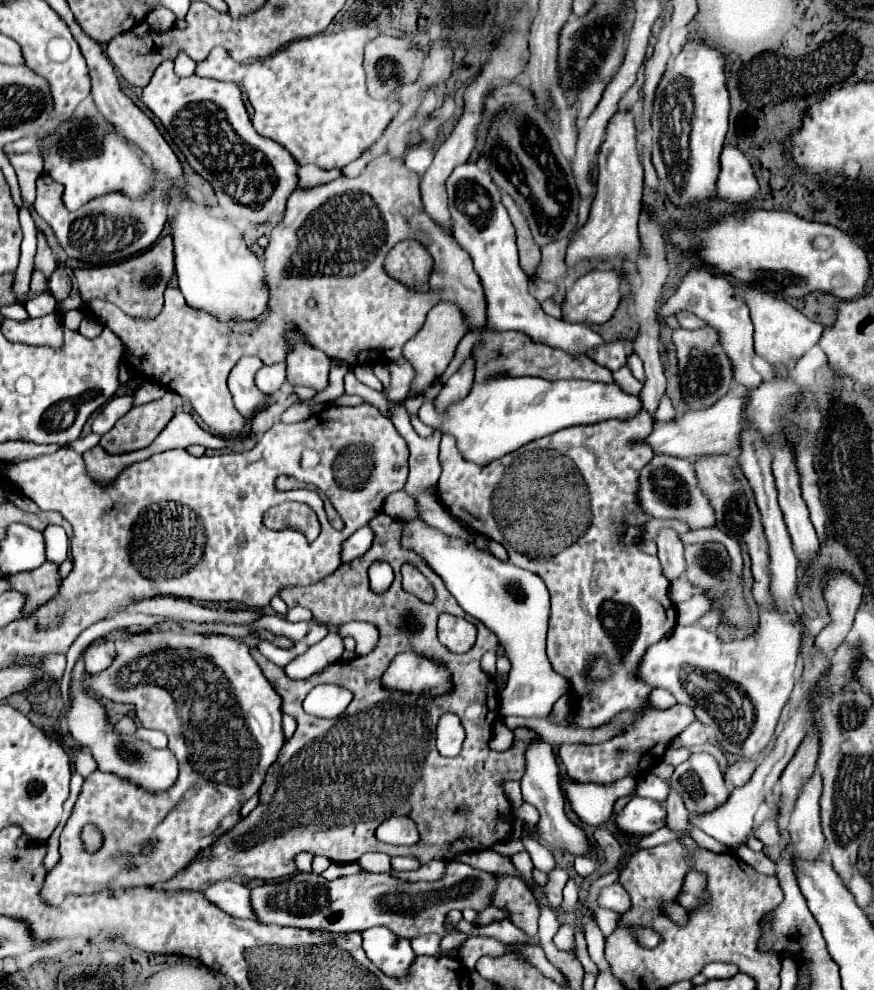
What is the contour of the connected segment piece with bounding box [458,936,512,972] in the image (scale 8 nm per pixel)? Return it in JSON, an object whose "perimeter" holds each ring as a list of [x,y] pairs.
{"perimeter":[[[486,936],[469,937],[463,946],[459,949],[458,959],[460,963],[469,972],[475,970],[475,964],[482,955],[490,955],[490,957],[502,957],[508,955],[510,951],[510,943],[503,943],[495,938]]]}

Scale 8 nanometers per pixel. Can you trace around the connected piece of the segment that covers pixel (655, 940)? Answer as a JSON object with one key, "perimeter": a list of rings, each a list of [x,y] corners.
{"perimeter":[[[636,929],[636,931],[638,931],[638,939],[644,947],[656,947],[660,943],[660,937],[654,931],[650,931],[650,929]]]}

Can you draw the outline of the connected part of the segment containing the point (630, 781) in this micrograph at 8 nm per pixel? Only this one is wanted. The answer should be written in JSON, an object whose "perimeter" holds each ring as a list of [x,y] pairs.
{"perimeter":[[[624,777],[612,785],[580,785],[580,783],[564,783],[570,805],[578,819],[588,825],[602,825],[612,817],[612,805],[616,799],[630,795],[636,787],[636,777]]]}

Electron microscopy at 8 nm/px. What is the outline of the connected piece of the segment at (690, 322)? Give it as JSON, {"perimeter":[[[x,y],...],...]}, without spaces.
{"perimeter":[[[678,311],[676,313],[676,319],[680,323],[680,327],[686,327],[686,329],[698,329],[698,327],[704,327],[704,321],[700,321],[694,313],[690,311]]]}

